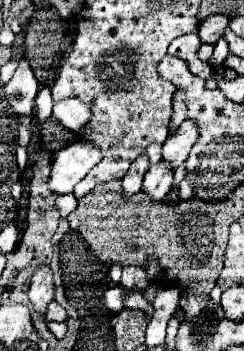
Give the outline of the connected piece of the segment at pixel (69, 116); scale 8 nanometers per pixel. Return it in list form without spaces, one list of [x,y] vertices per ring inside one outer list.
[[[66,98],[54,104],[52,118],[56,118],[68,130],[80,130],[92,118],[92,110],[78,98]]]

